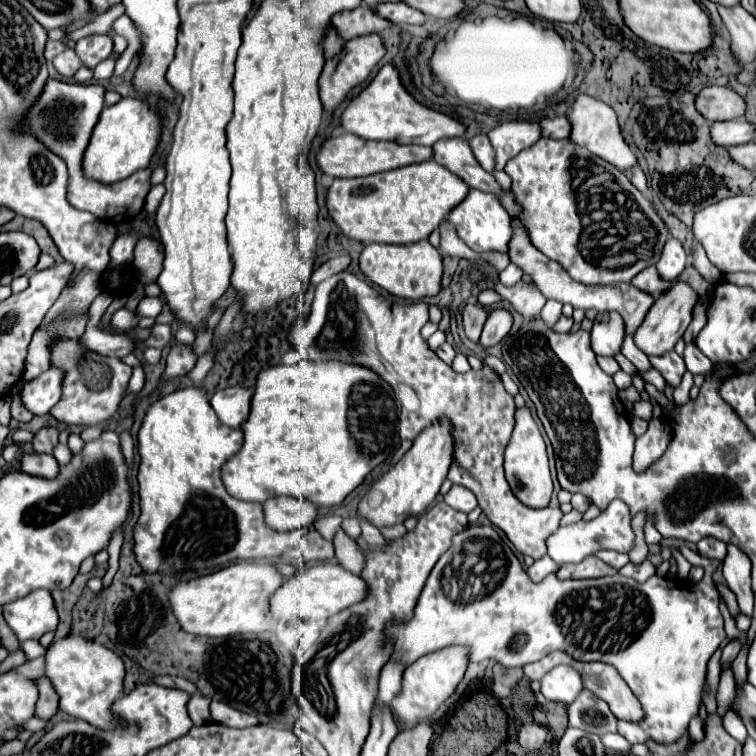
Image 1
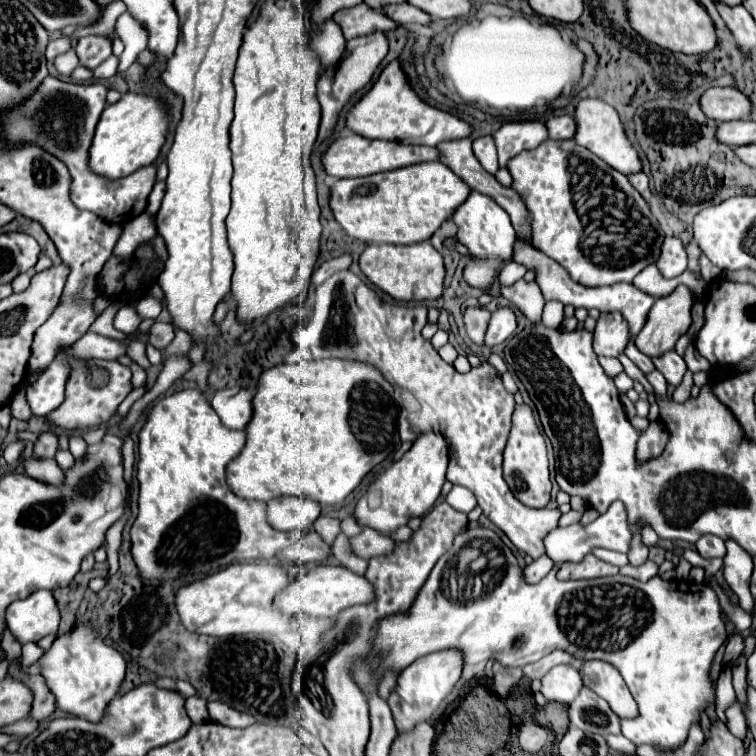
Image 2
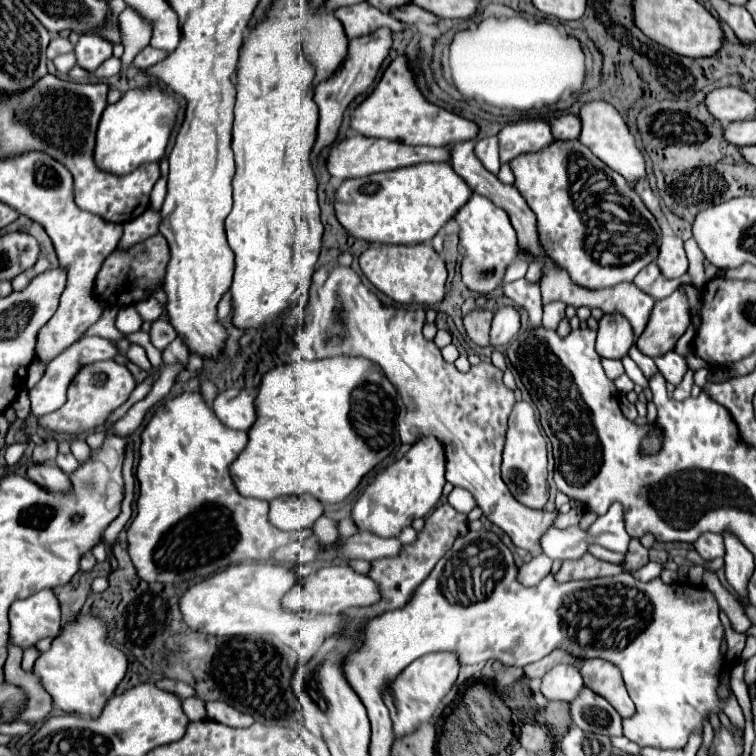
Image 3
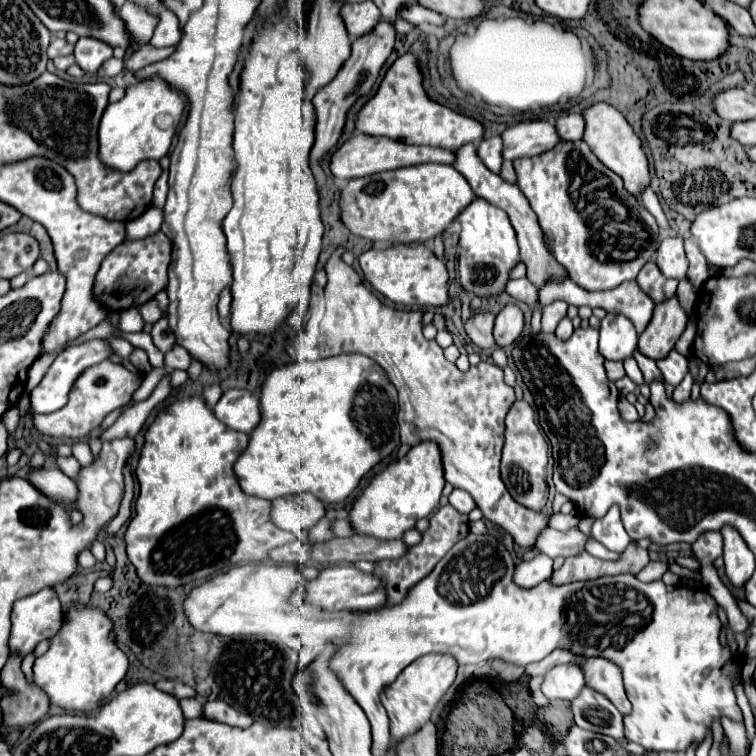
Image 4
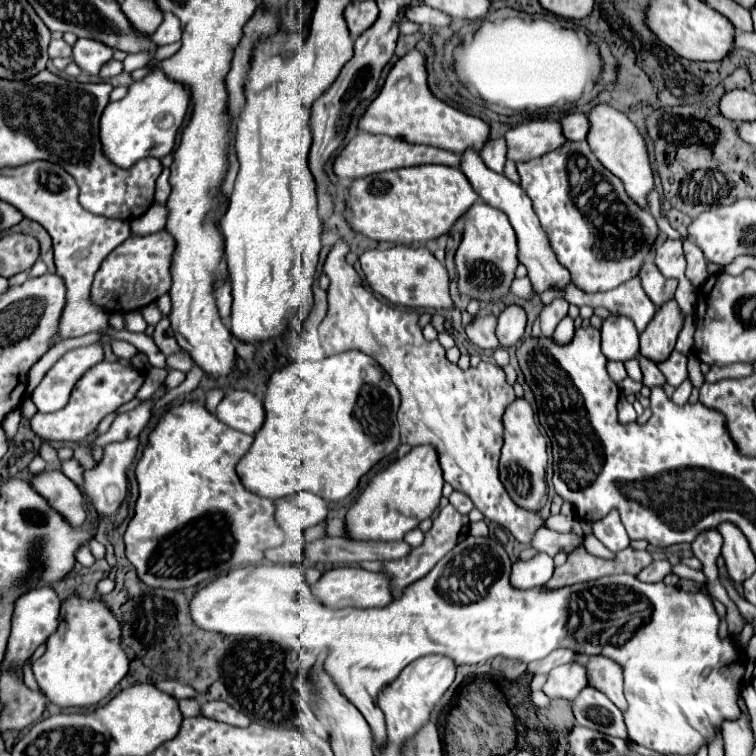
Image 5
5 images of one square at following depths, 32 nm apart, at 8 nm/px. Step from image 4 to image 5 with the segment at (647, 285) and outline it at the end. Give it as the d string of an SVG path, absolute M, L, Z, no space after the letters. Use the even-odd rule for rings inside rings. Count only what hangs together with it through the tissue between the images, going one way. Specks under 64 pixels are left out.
M646 262L640 270L640 278L642 278L642 288L648 294L648 298L652 300L652 304L656 308L660 308L660 304L666 304L668 300L674 298L678 280L670 280L664 278L660 274L660 270L656 268L654 262Z

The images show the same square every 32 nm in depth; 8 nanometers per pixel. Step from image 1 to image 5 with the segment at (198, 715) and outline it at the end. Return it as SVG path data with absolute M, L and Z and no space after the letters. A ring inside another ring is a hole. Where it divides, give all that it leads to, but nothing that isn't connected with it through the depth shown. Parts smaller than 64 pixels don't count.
M180 700L180 712L182 716L198 716L200 714L200 702L198 700Z

